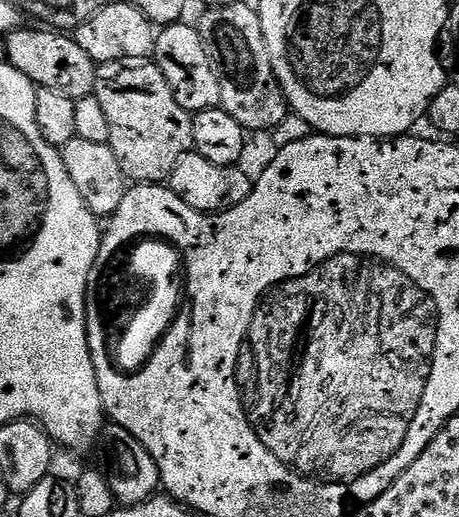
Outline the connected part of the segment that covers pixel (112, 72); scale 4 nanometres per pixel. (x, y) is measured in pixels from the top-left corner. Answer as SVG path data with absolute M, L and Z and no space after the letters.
M143 60L99 65L93 91L99 99L99 107L103 107L103 115L107 115L108 145L111 151L115 151L115 159L119 161L125 178L133 183L168 182L175 163L179 163L181 156L193 149L193 117L183 107L179 107L179 103L175 103L175 95L156 63Z

